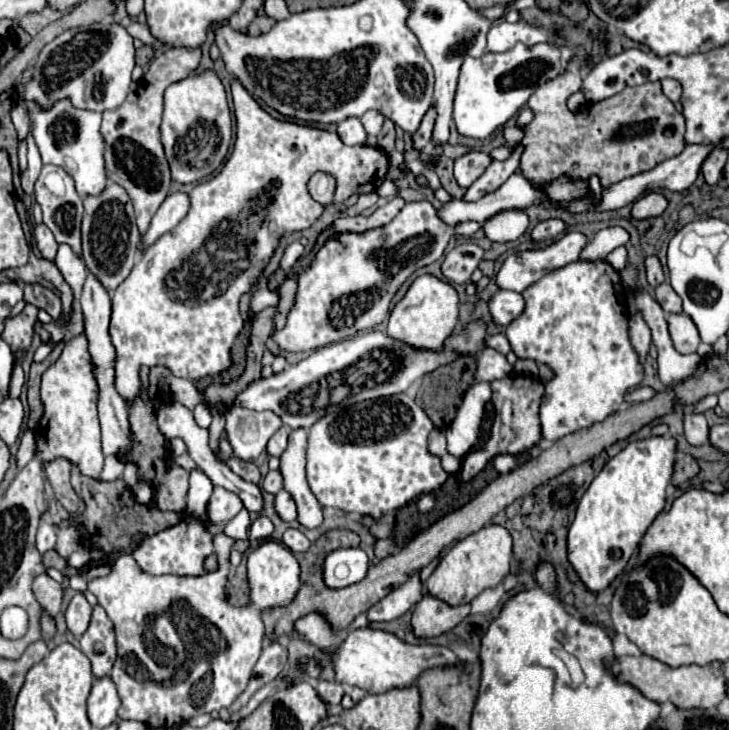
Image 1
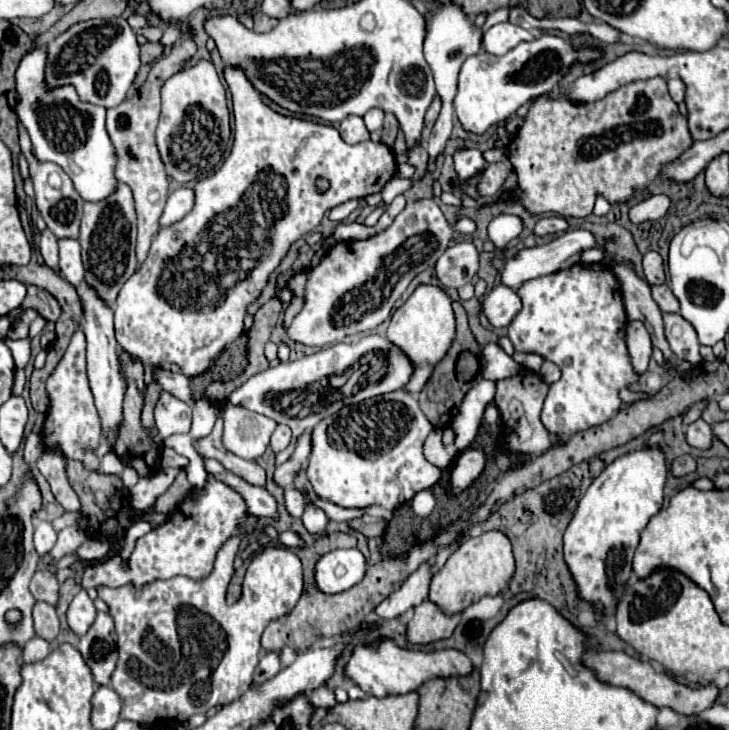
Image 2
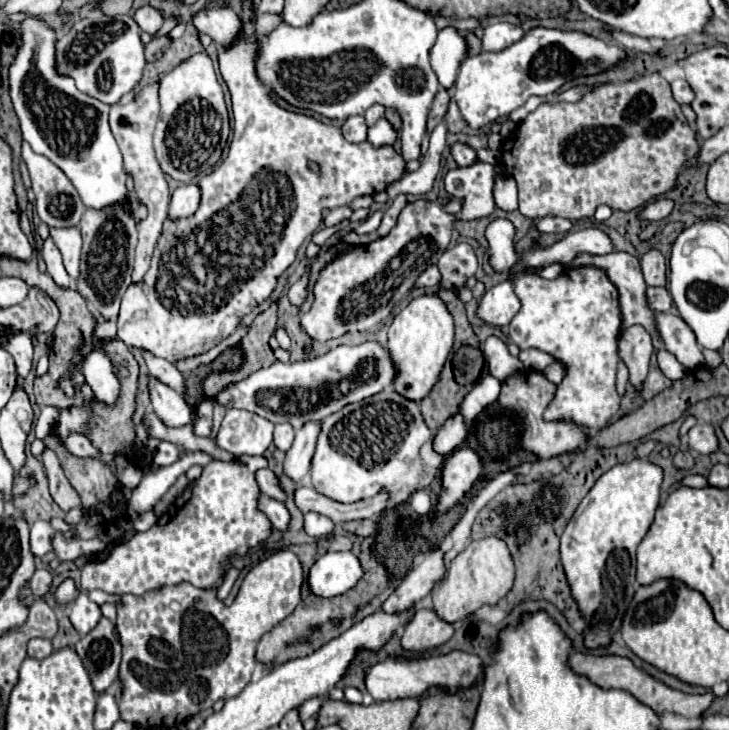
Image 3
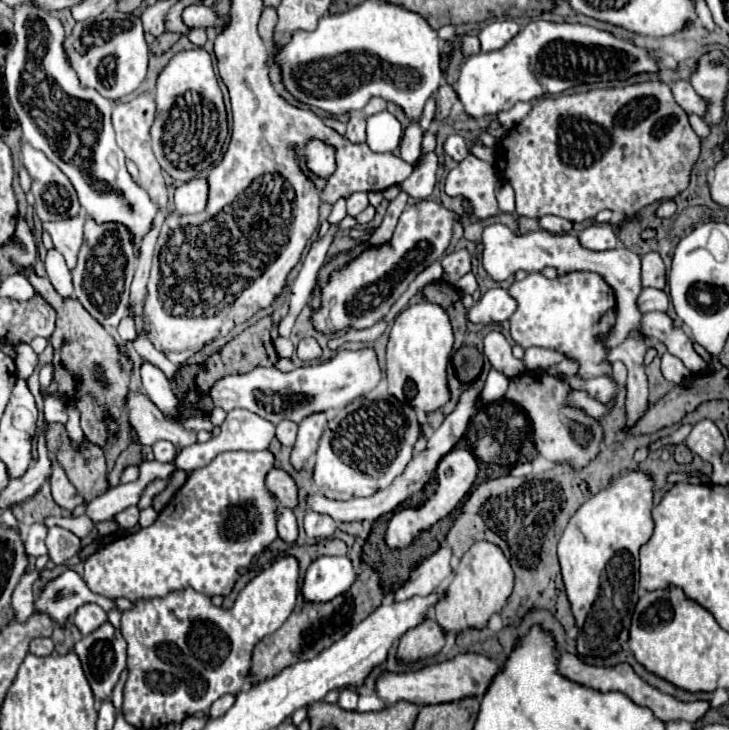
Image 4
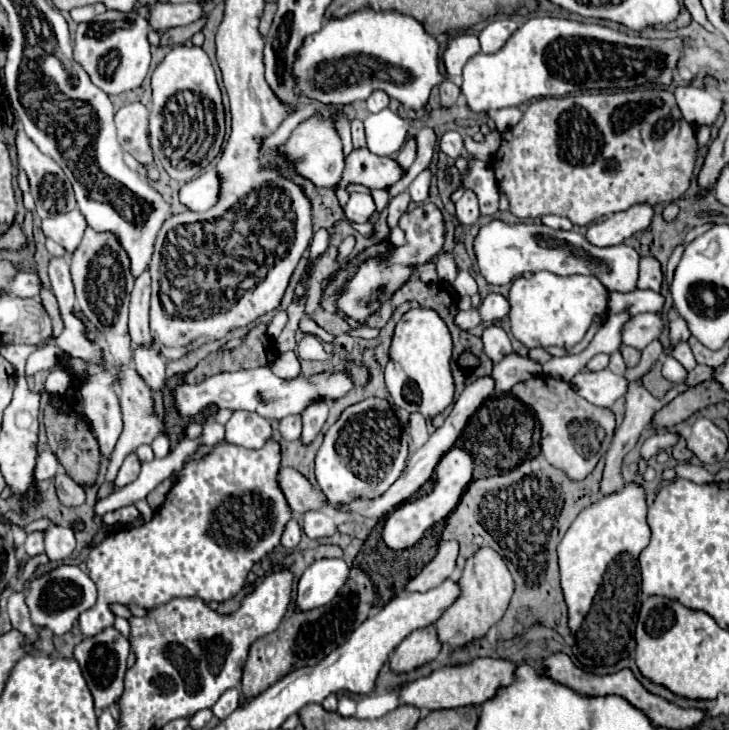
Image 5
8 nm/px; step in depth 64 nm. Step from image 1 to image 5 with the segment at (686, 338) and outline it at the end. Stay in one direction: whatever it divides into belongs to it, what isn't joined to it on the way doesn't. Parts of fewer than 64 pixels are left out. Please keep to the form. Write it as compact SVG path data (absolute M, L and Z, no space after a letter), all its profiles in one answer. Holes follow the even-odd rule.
M636 314L622 330L622 344L644 350L652 340L660 338L664 322L660 314ZM678 342L674 348L672 348L672 356L686 368L686 370L692 370L696 366L696 360L694 360L694 354L688 346L688 342Z

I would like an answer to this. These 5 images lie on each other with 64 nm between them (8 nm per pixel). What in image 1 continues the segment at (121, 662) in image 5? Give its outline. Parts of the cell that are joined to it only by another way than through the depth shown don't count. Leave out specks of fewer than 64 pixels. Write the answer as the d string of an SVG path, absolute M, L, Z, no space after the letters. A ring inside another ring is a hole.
M94 606L90 626L80 638L80 650L90 658L96 678L110 674L116 660L116 636L114 626L102 606Z

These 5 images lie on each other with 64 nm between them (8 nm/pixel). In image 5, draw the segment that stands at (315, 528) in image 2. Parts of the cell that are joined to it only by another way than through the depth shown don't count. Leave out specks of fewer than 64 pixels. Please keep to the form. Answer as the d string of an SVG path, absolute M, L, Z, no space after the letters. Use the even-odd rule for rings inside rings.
M304 514L302 528L308 538L324 538L336 532L336 524L328 514Z

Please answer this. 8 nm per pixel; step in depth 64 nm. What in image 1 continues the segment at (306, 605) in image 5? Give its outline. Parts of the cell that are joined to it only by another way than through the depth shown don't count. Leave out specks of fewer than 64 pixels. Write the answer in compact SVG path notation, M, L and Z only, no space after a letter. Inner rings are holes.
M362 548L334 550L324 562L324 582L328 588L344 588L360 582L368 572L370 560Z

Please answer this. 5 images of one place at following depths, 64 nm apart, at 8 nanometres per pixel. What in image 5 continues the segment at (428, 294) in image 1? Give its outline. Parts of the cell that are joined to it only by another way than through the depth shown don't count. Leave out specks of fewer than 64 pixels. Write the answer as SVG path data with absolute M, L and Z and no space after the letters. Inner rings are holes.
M412 308L396 324L388 364L386 364L386 388L392 402L408 412L420 412L424 418L434 418L452 404L454 380L450 372L452 336L446 322L436 310Z

